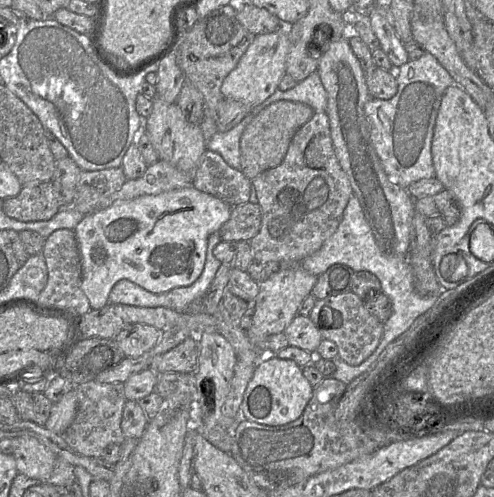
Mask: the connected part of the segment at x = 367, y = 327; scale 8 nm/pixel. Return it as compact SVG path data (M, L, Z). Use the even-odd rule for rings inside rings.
M351 291L317 300L309 318L323 339L337 345L338 357L351 366L361 364L376 350L384 331L384 323L370 314L364 301Z

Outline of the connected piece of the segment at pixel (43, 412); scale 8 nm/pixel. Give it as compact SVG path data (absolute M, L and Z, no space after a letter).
M21 390L12 391L10 400L21 420L31 421L39 426L45 425L53 405L43 393L29 393Z

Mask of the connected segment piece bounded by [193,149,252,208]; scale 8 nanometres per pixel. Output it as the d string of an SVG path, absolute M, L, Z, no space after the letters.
M207 149L197 167L193 185L197 190L212 195L233 208L249 202L252 182L241 170L229 166L218 153Z

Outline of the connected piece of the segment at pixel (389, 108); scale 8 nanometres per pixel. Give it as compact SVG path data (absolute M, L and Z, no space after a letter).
M429 52L394 69L398 90L389 100L371 98L364 107L370 142L388 180L407 189L413 182L436 177L432 161L432 138L444 92L455 84L448 71Z

